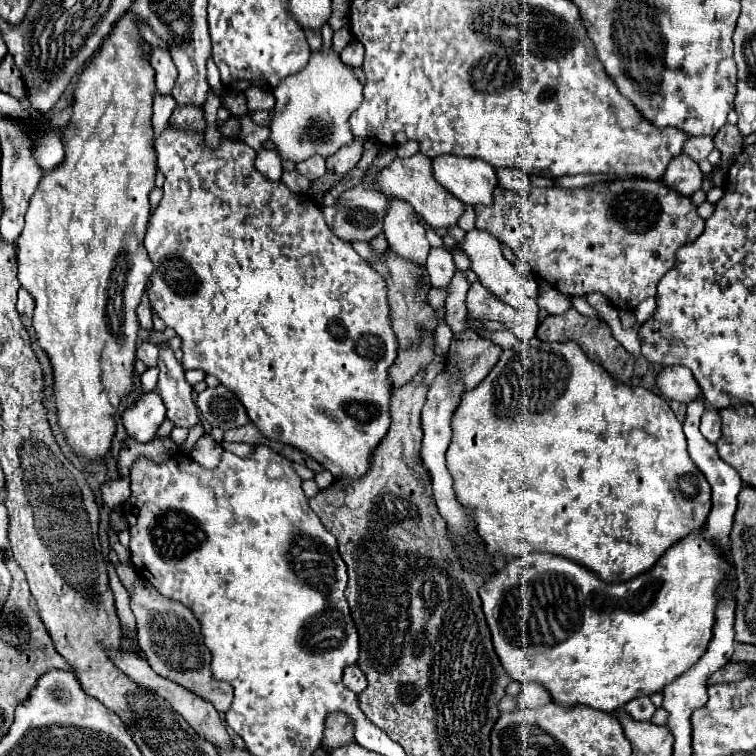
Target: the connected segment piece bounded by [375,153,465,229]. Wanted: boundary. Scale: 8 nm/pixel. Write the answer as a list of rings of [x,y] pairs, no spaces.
[[[415,153],[413,157],[407,157],[407,159],[397,157],[391,165],[383,167],[383,171],[379,171],[379,175],[375,175],[375,187],[379,187],[379,191],[383,191],[385,197],[409,203],[413,207],[413,211],[417,215],[421,215],[421,219],[433,229],[455,225],[459,221],[461,213],[465,211],[465,205],[433,179],[431,159],[423,153]]]

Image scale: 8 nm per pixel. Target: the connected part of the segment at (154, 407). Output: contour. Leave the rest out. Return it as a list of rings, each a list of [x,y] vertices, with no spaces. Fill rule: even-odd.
[[[157,391],[145,393],[139,403],[123,413],[125,431],[139,443],[151,443],[165,419],[165,407]]]

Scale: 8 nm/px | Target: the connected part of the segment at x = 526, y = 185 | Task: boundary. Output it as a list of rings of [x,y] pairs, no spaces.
[[[499,167],[495,171],[497,171],[497,179],[499,179],[501,187],[507,187],[507,189],[517,191],[517,193],[531,189],[531,181],[529,181],[529,175],[525,171],[519,171],[519,169],[513,169],[513,167],[511,169]]]

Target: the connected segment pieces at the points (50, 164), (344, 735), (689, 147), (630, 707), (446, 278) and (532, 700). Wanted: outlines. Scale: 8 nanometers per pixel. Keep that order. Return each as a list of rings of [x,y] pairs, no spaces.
[[[47,129],[45,133],[39,133],[39,137],[35,139],[33,157],[43,167],[43,171],[53,171],[55,167],[59,167],[59,163],[63,163],[65,159],[65,151],[59,135],[51,129]]]
[[[341,713],[329,715],[325,721],[321,747],[329,751],[329,749],[335,749],[335,747],[351,743],[351,741],[353,741],[353,725],[351,725],[349,717],[341,715]]]
[[[691,137],[685,147],[683,147],[683,153],[689,155],[693,161],[703,161],[707,159],[707,155],[715,149],[713,145],[713,137]]]
[[[639,697],[639,699],[633,699],[631,703],[627,703],[625,711],[637,721],[649,721],[655,713],[655,705],[651,703],[649,697]]]
[[[433,247],[429,251],[429,259],[427,259],[427,271],[429,271],[429,281],[431,287],[435,289],[445,289],[455,273],[455,265],[453,265],[453,257],[447,249],[443,247]]]
[[[527,683],[523,685],[523,691],[519,693],[519,707],[535,709],[551,701],[551,693],[541,683]]]

